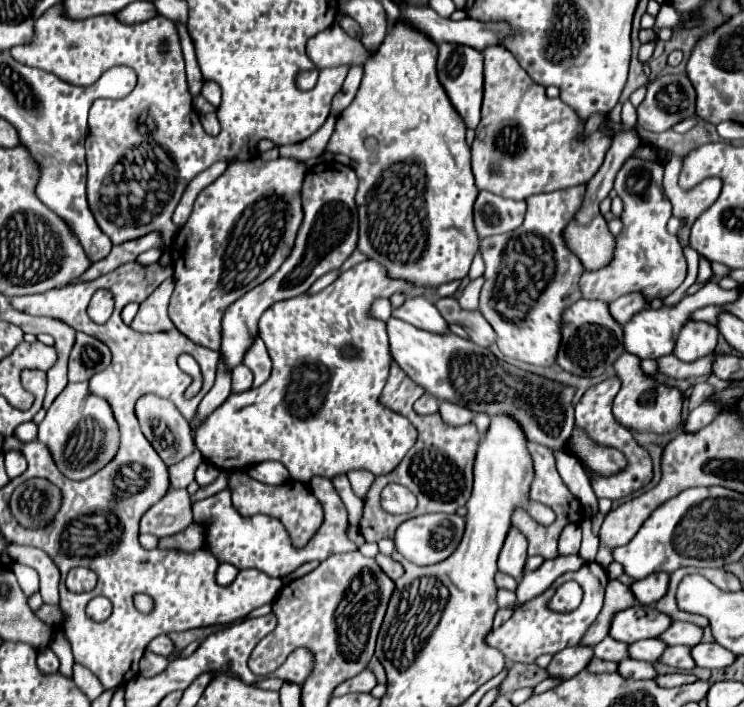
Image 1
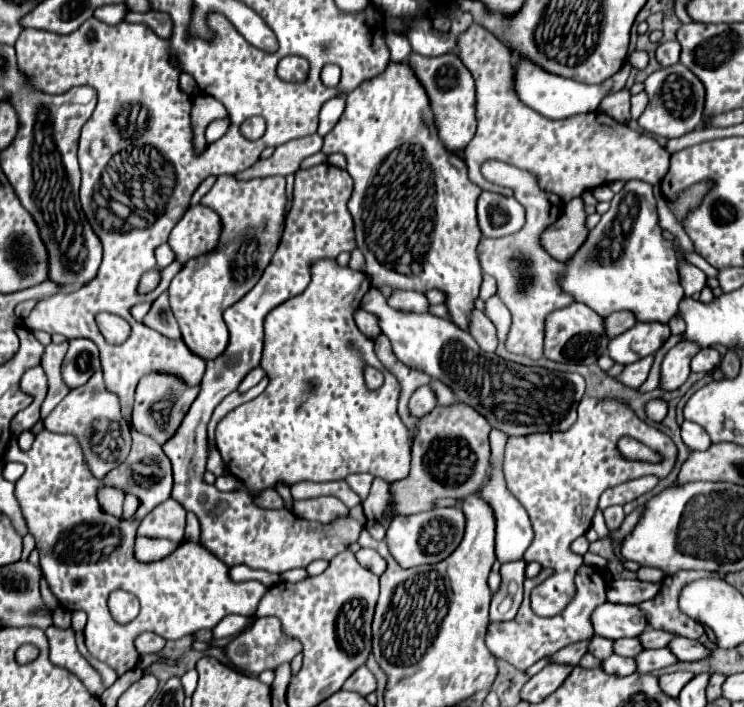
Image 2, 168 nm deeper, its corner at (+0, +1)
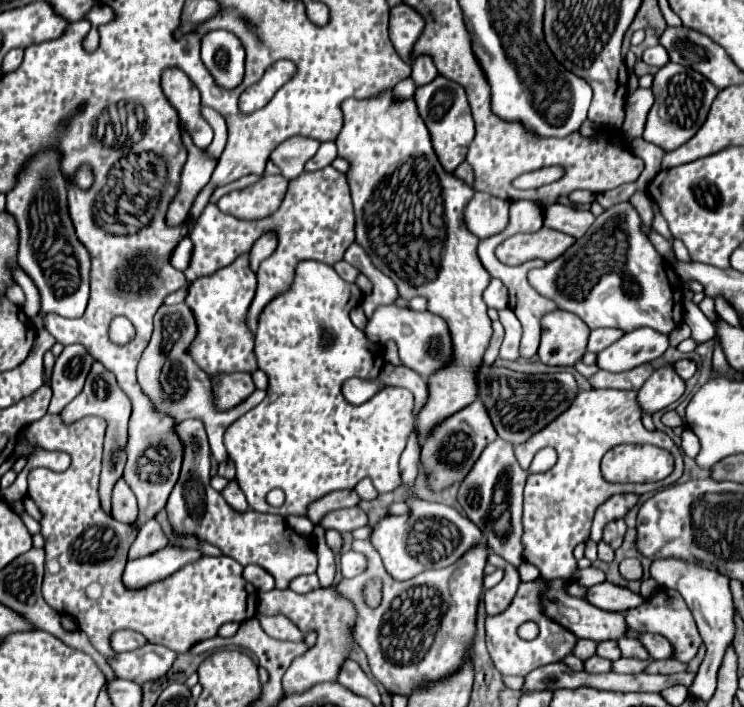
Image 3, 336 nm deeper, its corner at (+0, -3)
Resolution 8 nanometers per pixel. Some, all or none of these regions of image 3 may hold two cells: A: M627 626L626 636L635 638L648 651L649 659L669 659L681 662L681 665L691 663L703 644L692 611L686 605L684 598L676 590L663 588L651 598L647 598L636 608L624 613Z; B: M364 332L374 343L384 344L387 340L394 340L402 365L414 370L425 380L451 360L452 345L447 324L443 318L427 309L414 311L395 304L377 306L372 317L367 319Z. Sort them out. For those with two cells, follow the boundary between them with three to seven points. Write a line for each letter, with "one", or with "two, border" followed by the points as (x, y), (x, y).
A: two, border (629, 627), (638, 631), (659, 633), (671, 646), (672, 657)
B: one

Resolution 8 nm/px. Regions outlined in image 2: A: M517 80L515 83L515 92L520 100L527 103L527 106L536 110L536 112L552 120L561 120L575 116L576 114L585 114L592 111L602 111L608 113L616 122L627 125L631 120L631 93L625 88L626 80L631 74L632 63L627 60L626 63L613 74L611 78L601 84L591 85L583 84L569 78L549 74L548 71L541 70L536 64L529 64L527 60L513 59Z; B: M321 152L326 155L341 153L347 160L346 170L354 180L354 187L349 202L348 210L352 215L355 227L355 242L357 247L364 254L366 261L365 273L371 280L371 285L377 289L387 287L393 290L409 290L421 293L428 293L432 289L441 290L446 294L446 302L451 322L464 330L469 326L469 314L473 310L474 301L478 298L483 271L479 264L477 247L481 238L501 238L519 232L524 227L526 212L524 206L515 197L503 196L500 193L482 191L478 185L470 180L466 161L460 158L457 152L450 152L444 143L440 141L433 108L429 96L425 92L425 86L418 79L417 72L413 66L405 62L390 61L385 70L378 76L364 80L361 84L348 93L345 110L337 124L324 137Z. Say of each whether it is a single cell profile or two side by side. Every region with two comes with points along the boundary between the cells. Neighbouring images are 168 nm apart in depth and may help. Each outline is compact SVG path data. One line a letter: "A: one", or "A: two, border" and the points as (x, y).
A: two, border (624, 88), (610, 93), (598, 105), (598, 110)
B: two, border (483, 191), (476, 201), (476, 219), (483, 236)

